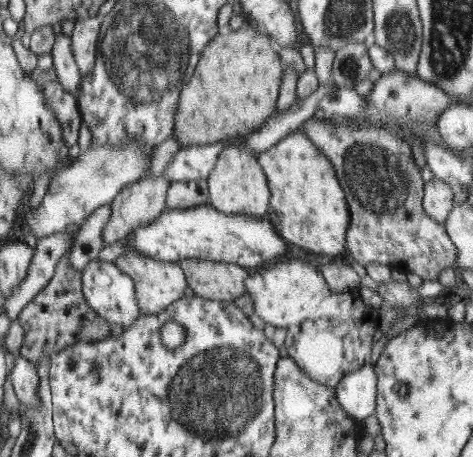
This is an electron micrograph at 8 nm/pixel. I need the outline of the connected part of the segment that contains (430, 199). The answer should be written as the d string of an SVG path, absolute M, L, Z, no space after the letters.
M432 178L424 185L423 209L426 214L439 222L445 224L447 216L453 206L454 193L451 185L439 178Z

